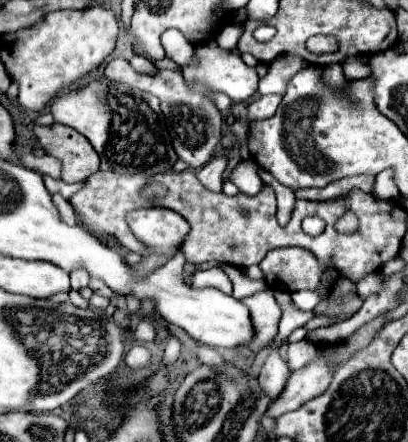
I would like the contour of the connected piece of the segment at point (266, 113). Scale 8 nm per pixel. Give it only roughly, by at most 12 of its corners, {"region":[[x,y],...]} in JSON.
{"region":[[267,95],[251,103],[249,121],[273,117],[279,95]]}

